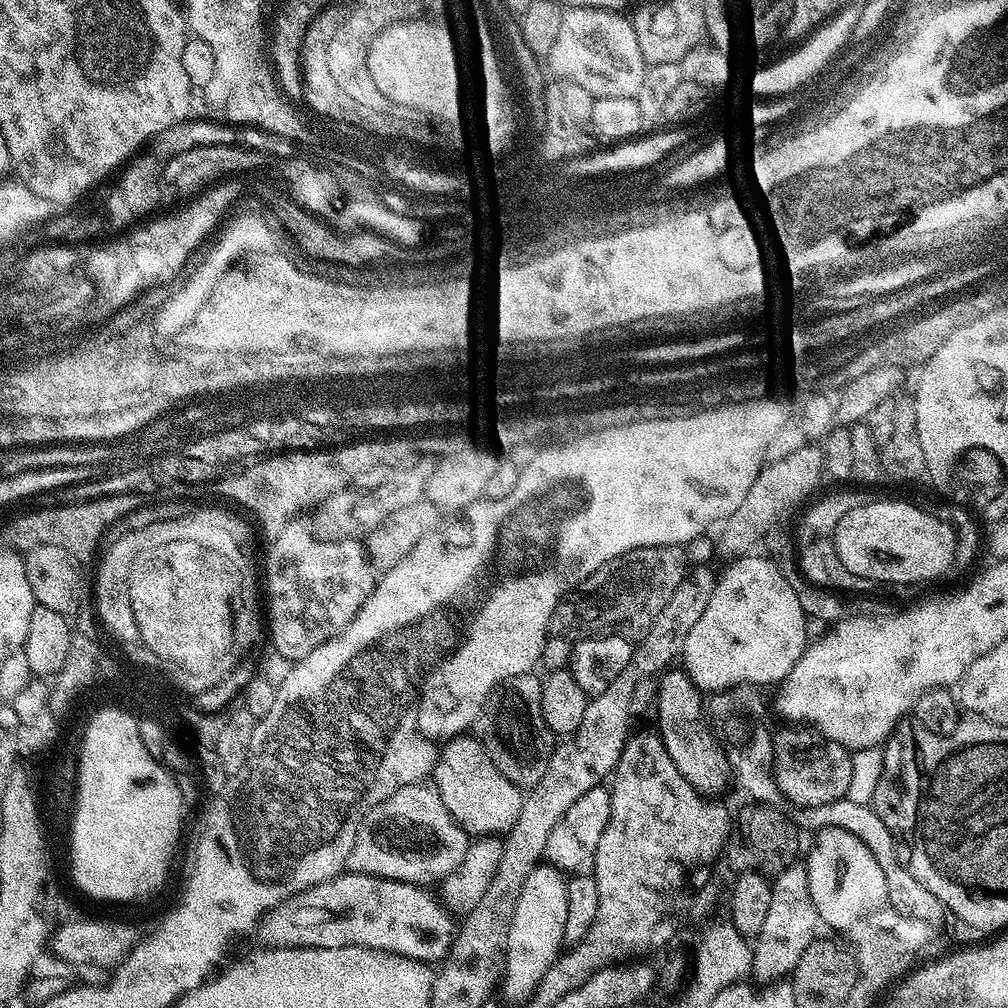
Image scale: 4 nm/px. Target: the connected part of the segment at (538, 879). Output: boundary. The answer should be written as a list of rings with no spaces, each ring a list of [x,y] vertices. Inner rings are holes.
[[[537,864],[534,870],[530,870],[530,878],[522,882],[522,894],[518,894],[518,902],[514,906],[510,934],[504,949],[502,979],[498,984],[498,992],[504,995],[506,1003],[524,1005],[534,990],[538,990],[542,974],[546,974],[546,970],[550,970],[550,966],[562,954],[565,947],[567,897],[565,873],[555,864]]]

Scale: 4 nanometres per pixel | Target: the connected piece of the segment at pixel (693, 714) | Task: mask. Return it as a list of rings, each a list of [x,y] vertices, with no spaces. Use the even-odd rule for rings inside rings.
[[[668,670],[659,677],[654,701],[654,712],[660,715],[658,735],[666,746],[674,766],[678,766],[678,774],[694,786],[694,790],[704,798],[716,798],[719,792],[728,788],[733,779],[729,768],[729,753],[722,747],[709,721],[704,721],[704,700],[701,689],[683,670]]]

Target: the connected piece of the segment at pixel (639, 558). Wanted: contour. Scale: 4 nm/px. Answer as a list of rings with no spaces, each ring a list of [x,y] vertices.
[[[675,544],[635,548],[598,566],[579,588],[561,596],[550,617],[550,628],[570,641],[589,640],[592,636],[621,636],[636,642],[645,636],[670,594],[686,575],[686,557]]]

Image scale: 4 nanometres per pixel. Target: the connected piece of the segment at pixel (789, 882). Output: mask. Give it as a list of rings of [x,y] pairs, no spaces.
[[[793,862],[788,867],[777,872],[771,881],[772,893],[770,894],[770,910],[766,913],[766,923],[762,925],[762,930],[754,938],[752,944],[752,971],[753,977],[757,976],[764,982],[776,982],[781,978],[791,977],[794,966],[798,966],[798,958],[802,958],[802,950],[810,946],[813,940],[817,939],[816,924],[818,917],[814,898],[810,898],[810,886],[808,885],[808,869],[803,863]]]

